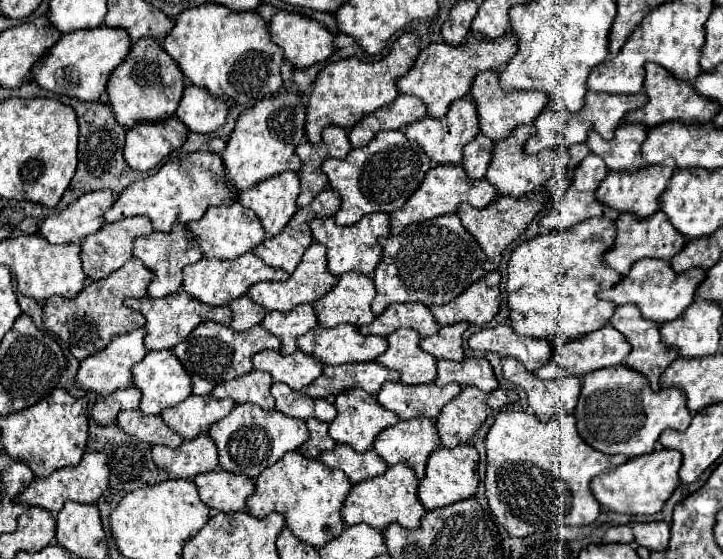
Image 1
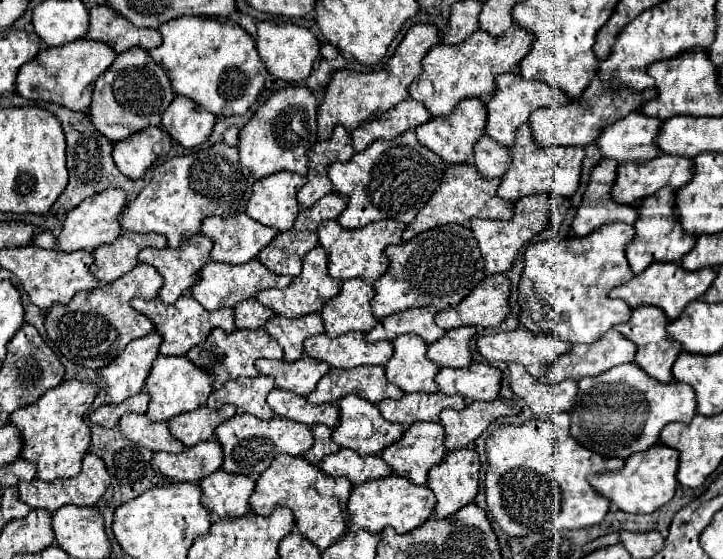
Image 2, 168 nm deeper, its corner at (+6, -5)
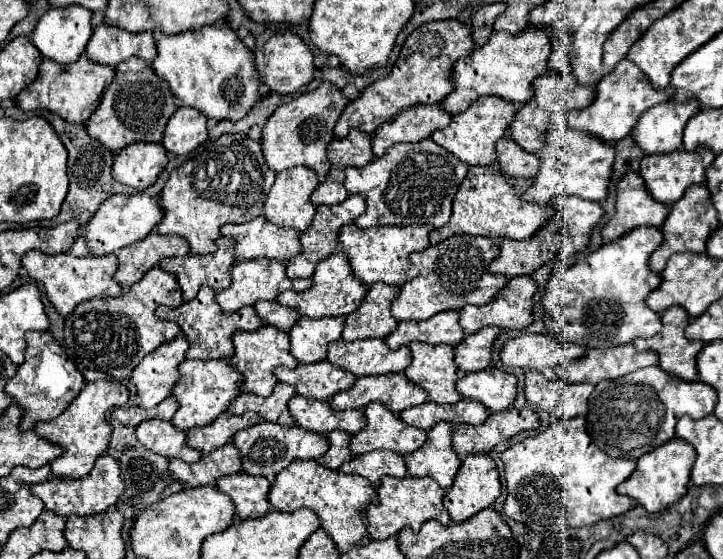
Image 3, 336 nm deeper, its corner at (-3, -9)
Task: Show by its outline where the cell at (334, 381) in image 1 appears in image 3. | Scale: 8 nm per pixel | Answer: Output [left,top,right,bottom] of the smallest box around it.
[332,372,426,412]

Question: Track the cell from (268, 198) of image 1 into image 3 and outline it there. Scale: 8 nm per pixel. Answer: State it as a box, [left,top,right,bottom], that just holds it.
[264,166,318,232]

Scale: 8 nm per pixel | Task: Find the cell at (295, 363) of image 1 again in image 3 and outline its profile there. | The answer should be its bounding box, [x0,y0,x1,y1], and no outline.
[274,360,356,402]

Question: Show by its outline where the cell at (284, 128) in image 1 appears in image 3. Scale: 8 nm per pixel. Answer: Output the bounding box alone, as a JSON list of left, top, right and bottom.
[260,82,348,180]

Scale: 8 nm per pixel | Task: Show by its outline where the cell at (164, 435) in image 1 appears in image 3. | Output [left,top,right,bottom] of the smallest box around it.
[136,420,200,462]

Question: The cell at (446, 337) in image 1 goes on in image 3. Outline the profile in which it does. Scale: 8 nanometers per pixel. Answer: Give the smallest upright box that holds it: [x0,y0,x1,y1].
[454,326,500,372]

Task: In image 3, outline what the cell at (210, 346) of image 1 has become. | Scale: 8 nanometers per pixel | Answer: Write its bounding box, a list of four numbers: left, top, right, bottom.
[228,326,298,396]

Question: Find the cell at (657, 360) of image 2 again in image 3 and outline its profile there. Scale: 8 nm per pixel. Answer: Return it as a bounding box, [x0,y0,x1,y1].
[634,306,704,380]

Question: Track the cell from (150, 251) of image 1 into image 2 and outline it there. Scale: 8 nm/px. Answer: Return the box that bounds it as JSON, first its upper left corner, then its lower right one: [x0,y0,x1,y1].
[139,234,213,304]

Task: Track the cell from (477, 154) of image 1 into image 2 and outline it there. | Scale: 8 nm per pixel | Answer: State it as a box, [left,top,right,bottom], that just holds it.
[475,134,511,178]

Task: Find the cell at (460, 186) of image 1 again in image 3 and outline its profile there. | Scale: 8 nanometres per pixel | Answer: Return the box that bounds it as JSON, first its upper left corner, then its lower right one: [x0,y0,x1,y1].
[428,166,552,244]

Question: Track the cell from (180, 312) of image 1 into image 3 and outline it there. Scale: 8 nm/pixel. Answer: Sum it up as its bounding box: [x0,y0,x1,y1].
[156,290,262,360]

